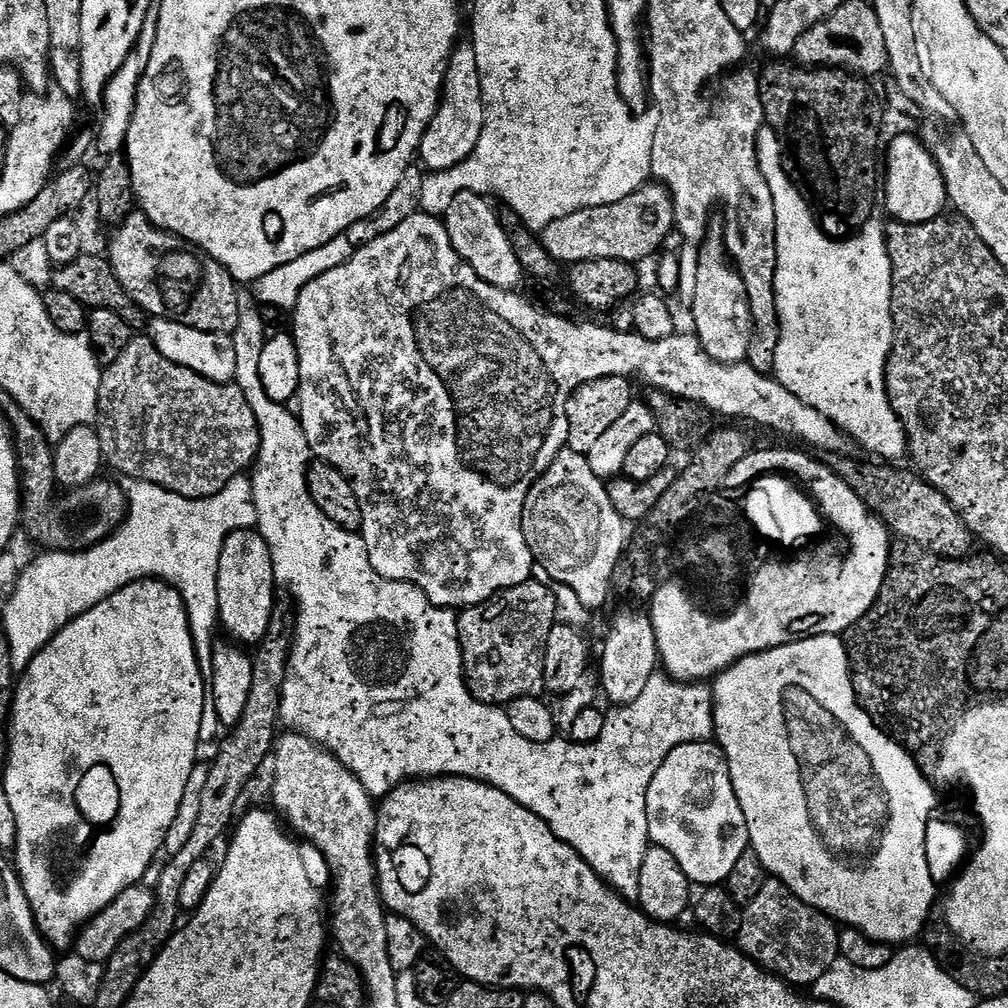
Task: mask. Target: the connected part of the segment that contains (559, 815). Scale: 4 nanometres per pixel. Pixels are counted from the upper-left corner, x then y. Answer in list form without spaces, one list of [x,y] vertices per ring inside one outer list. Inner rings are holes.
[[[241,290],[238,294],[238,322],[231,333],[231,337],[234,354],[238,358],[235,383],[239,384],[240,389],[244,392],[246,402],[250,402],[250,410],[254,410],[254,418],[260,427],[260,454],[256,457],[254,471],[250,476],[252,497],[256,507],[256,528],[270,550],[276,583],[283,587],[285,584],[288,587],[288,592],[292,595],[290,600],[294,605],[296,614],[296,636],[292,639],[292,650],[288,653],[286,678],[280,691],[280,724],[285,729],[313,740],[315,744],[319,744],[330,755],[336,756],[338,762],[355,774],[358,782],[362,782],[362,786],[367,790],[368,795],[373,798],[388,796],[399,784],[434,776],[465,776],[471,780],[480,780],[492,788],[502,790],[502,794],[514,798],[514,802],[518,802],[526,810],[530,810],[538,818],[542,818],[542,822],[546,822],[548,829],[562,842],[569,844],[596,871],[596,875],[609,888],[619,892],[625,900],[635,901],[638,897],[638,878],[642,870],[642,858],[646,858],[650,847],[648,819],[646,818],[646,794],[650,790],[650,782],[654,782],[654,774],[658,774],[658,766],[662,766],[662,762],[666,758],[666,754],[670,754],[670,750],[674,750],[683,744],[708,742],[713,739],[714,705],[712,703],[712,688],[704,682],[673,680],[666,674],[652,676],[650,682],[646,682],[646,687],[642,689],[642,694],[638,694],[638,698],[634,698],[634,702],[613,707],[612,713],[609,711],[605,715],[601,736],[592,744],[576,744],[564,738],[557,738],[545,744],[532,744],[526,738],[522,738],[522,734],[518,734],[518,730],[514,730],[514,726],[510,726],[510,718],[503,707],[484,704],[480,700],[475,700],[468,693],[468,686],[464,682],[464,662],[460,659],[461,621],[458,619],[457,613],[451,608],[440,608],[438,605],[432,604],[430,598],[426,598],[426,594],[422,594],[422,590],[418,590],[418,586],[407,584],[401,580],[387,580],[379,576],[368,557],[363,535],[346,532],[336,524],[331,524],[322,514],[322,510],[318,510],[318,506],[314,506],[314,502],[308,493],[308,470],[313,454],[308,446],[306,434],[300,429],[299,419],[293,413],[291,416],[285,405],[276,404],[268,397],[258,374],[258,358],[262,358],[262,346],[266,339],[264,320],[260,317],[259,311],[261,312],[261,309],[255,299],[247,291]]]

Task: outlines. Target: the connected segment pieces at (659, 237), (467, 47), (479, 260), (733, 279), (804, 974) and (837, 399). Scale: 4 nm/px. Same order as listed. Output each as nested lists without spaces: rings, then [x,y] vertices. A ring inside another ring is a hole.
[[[649,182],[619,202],[575,211],[552,222],[540,233],[540,244],[558,264],[566,266],[593,259],[616,259],[639,264],[674,231],[673,200],[668,189],[657,182]]]
[[[457,43],[452,57],[448,60],[444,85],[440,91],[440,104],[436,107],[434,118],[428,123],[420,143],[418,160],[429,173],[445,172],[458,167],[478,146],[478,138],[484,125],[484,103],[482,86],[478,74],[478,58],[471,43]]]
[[[460,192],[452,197],[450,206],[443,214],[444,229],[450,234],[454,250],[490,286],[503,292],[519,289],[520,279],[525,279],[516,257],[516,251],[508,240],[508,233],[500,225],[497,209],[492,209],[489,201],[476,192]]]
[[[719,227],[707,230],[704,243],[698,248],[696,285],[692,288],[692,324],[694,334],[702,342],[706,354],[719,364],[743,364],[748,359],[752,319],[746,286],[742,282],[724,246]]]
[[[765,881],[757,898],[743,909],[737,947],[747,958],[755,961],[765,971],[779,976],[784,972],[785,983],[804,980],[804,988],[811,987],[839,957],[839,927],[823,913],[801,904],[796,897],[788,899],[787,889],[779,881]],[[784,948],[784,956],[780,956]]]
[[[761,127],[756,143],[756,153],[760,159],[760,169],[770,186],[770,194],[774,196],[774,218],[776,219],[776,249],[778,250],[778,264],[776,266],[776,277],[774,278],[774,290],[776,291],[776,314],[780,320],[780,341],[776,347],[776,366],[774,369],[775,379],[780,381],[790,394],[796,396],[806,404],[826,417],[826,419],[836,425],[837,428],[846,434],[849,441],[861,444],[868,452],[873,452],[876,456],[881,456],[884,462],[900,462],[905,459],[908,451],[908,443],[904,430],[900,425],[900,419],[894,414],[894,410],[888,401],[888,387],[884,381],[884,371],[888,365],[888,355],[892,353],[892,263],[888,257],[888,246],[886,243],[886,228],[879,224],[876,218],[867,220],[863,228],[847,238],[833,238],[827,236],[818,223],[808,204],[800,197],[800,191],[790,182],[786,171],[786,165],[782,159],[782,149],[780,140],[776,136],[773,128]]]

